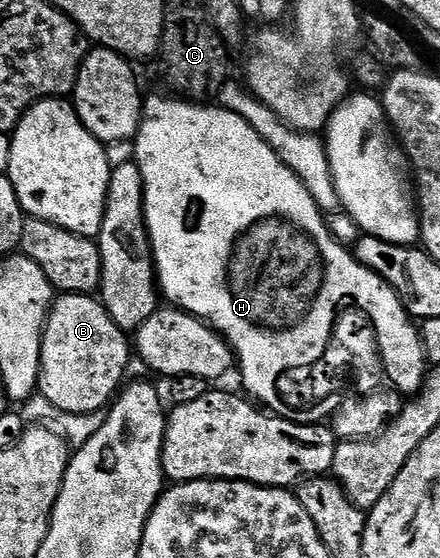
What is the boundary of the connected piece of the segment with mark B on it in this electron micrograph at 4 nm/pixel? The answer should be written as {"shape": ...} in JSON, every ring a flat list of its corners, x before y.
{"shape":[[80,292,59,295,50,305,46,328,42,331,37,391,52,406,73,416,102,412,123,387,131,359,131,341,112,322,101,299]]}

